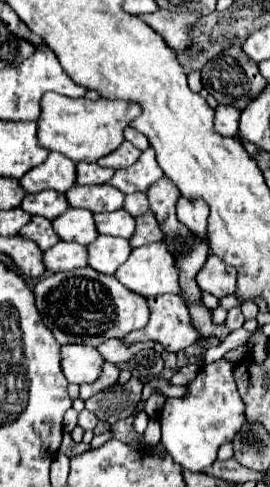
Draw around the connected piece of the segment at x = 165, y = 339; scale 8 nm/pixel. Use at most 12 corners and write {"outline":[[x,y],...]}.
{"outline":[[179,295],[147,299],[149,323],[123,343],[157,341],[169,353],[193,345]]}

